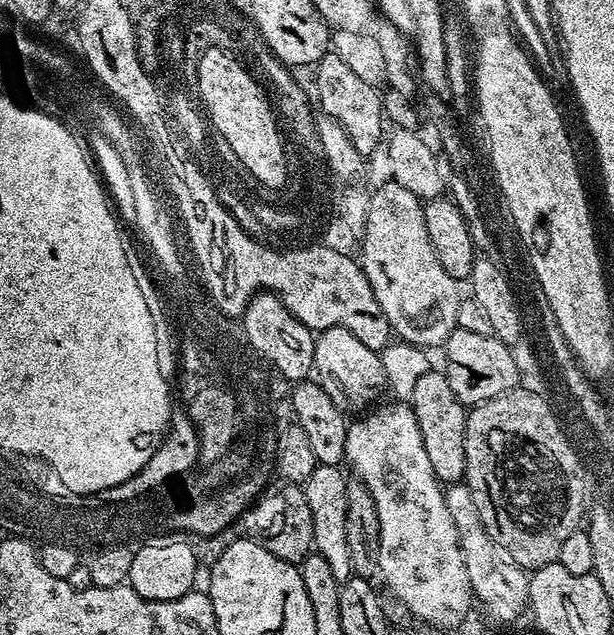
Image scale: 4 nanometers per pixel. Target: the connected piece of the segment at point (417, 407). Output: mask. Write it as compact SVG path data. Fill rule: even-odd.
M432 369L418 378L417 385L413 388L410 400L413 413L417 417L417 425L421 429L421 441L425 441L425 454L429 457L429 465L433 465L433 473L440 484L450 485L460 482L466 476L465 465L465 425L467 424L468 408L449 389L449 381L442 370Z

